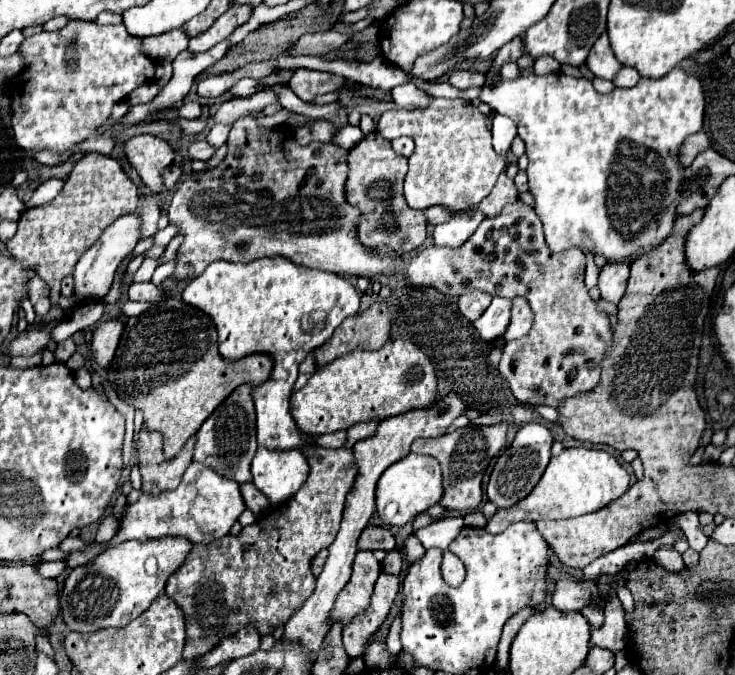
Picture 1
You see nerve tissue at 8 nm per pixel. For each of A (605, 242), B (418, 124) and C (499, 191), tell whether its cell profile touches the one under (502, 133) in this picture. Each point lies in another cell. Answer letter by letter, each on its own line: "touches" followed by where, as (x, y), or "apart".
A: touches (510, 118)
B: touches (492, 139)
C: apart

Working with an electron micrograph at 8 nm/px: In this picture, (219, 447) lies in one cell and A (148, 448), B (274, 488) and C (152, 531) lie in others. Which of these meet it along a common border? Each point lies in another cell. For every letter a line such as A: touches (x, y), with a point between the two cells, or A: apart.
A: touches (193, 448)
B: touches (250, 463)
C: touches (216, 472)

